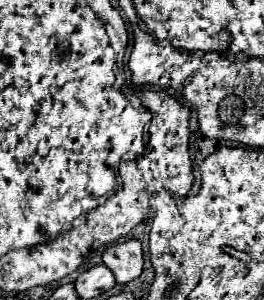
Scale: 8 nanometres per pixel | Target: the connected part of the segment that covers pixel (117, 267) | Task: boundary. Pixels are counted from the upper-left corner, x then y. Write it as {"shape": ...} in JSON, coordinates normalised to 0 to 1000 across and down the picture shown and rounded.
{"shape":[[[496,793],[481,807],[443,807],[390,840],[390,880],[436,913],[451,947],[481,947],[519,927],[542,900],[534,807]]]}

